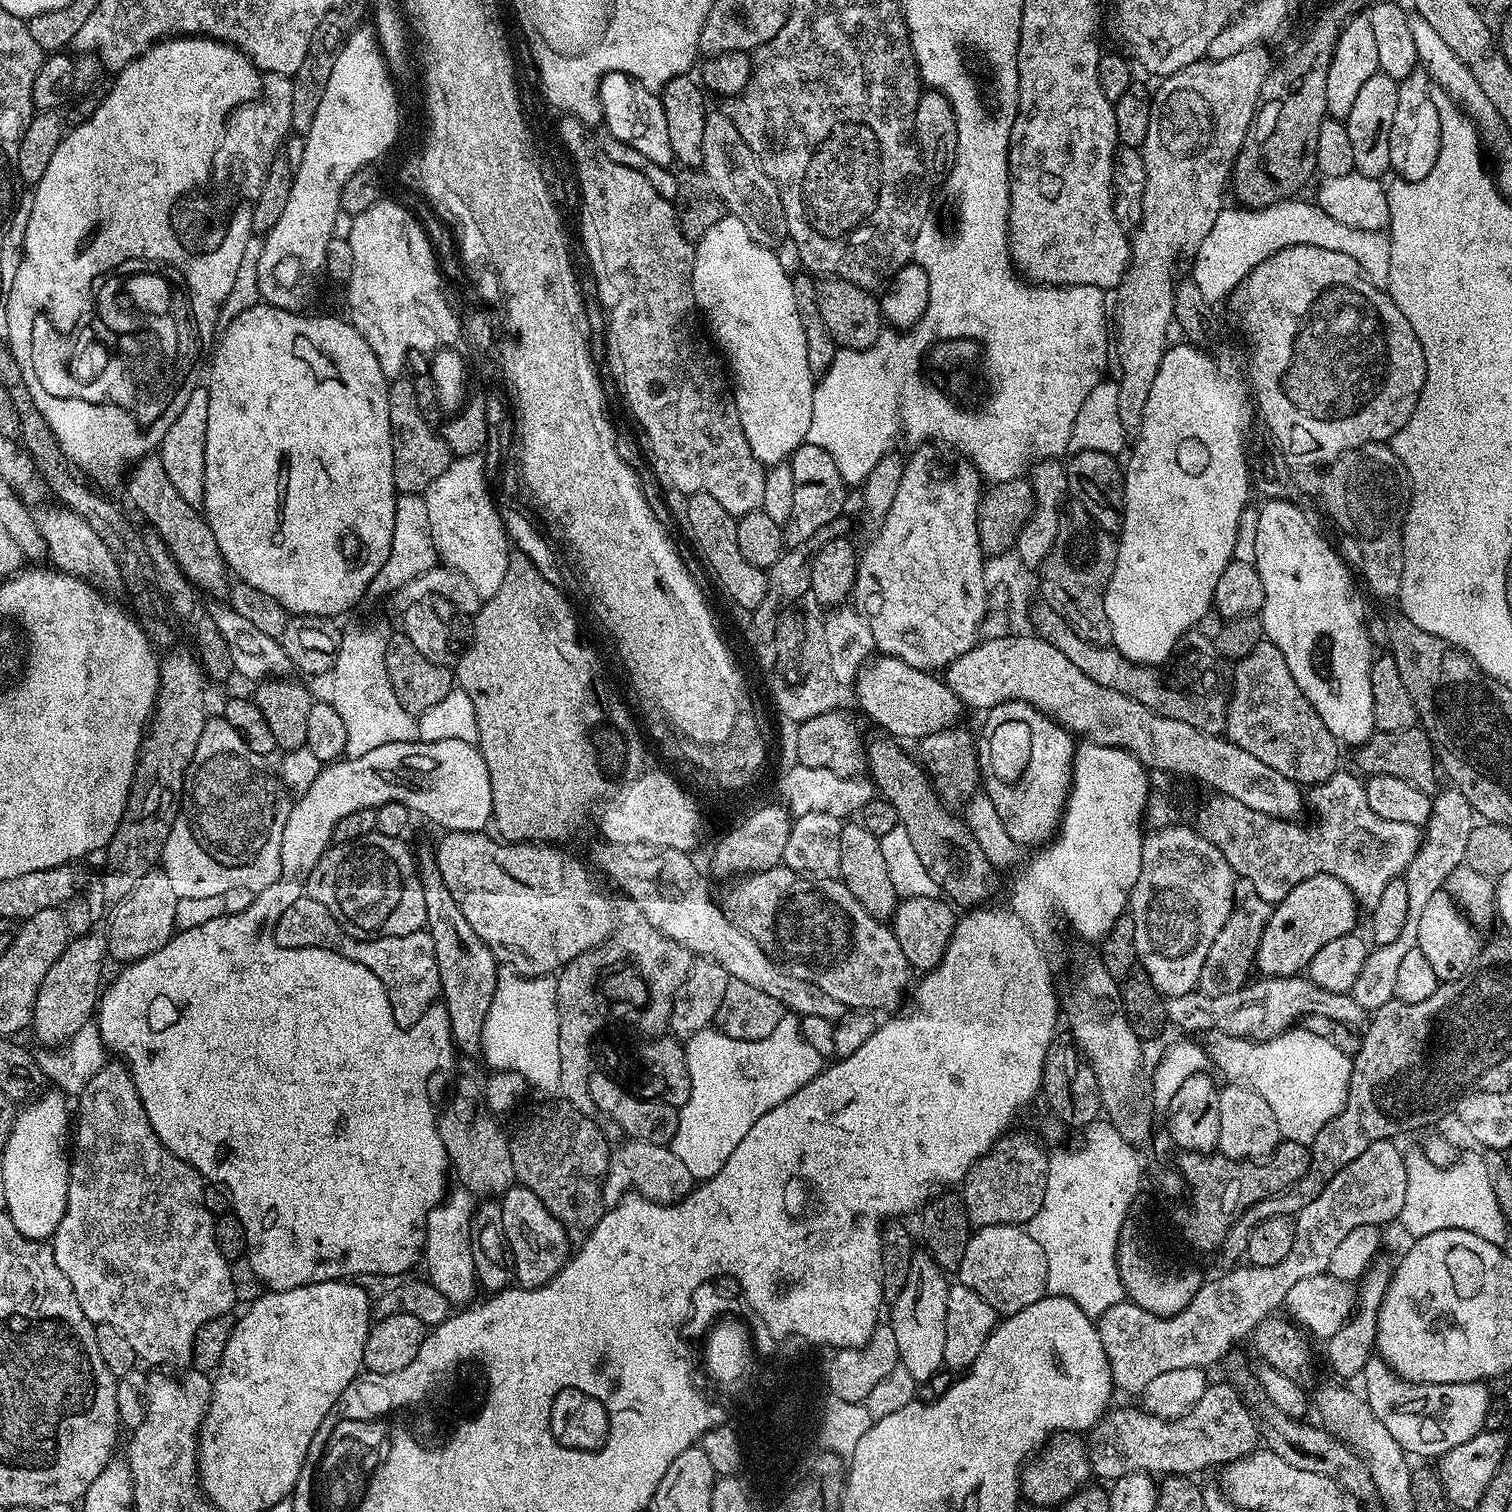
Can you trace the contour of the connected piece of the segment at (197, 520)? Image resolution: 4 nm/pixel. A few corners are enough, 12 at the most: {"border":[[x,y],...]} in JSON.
{"border":[[159,455],[127,473],[128,500],[188,581],[227,597],[230,573],[200,508]]}

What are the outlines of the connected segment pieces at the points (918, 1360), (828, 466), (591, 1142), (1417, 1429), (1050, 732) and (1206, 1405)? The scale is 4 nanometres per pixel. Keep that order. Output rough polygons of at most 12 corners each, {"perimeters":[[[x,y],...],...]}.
{"perimeters":[[[911,1260],[890,1323],[918,1384],[944,1365],[949,1281]],[[807,442],[790,457],[794,506],[785,545],[841,519],[846,485],[834,458]],[[571,1101],[511,1133],[519,1187],[580,1234],[602,1215],[610,1147]],[[1376,1354],[1360,1378],[1409,1455],[1437,1459],[1484,1427],[1487,1383],[1411,1384]],[[1021,700],[987,709],[983,791],[1021,846],[1055,837],[1073,733]],[[1209,1383],[1176,1420],[1105,1412],[1093,1473],[1192,1476],[1258,1444],[1240,1391]]]}

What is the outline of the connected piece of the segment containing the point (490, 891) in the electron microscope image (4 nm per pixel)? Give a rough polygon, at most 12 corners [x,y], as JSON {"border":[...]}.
{"border":[[444,832],[451,897],[501,965],[552,976],[612,935],[560,846]]}

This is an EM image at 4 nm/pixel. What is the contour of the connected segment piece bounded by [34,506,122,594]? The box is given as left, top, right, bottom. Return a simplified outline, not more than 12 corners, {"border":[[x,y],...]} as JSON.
{"border":[[63,506],[35,509],[59,571],[116,594],[119,566],[89,523]]}

